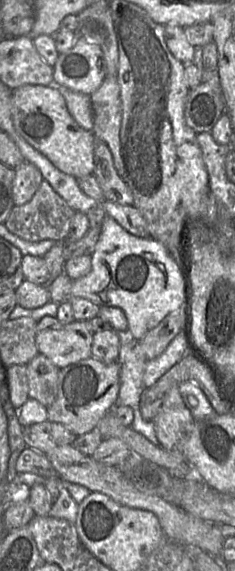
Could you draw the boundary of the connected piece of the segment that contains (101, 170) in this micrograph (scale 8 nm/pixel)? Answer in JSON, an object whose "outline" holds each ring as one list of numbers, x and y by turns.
{"outline":[[95,137,94,142,94,169,92,175,102,189,105,200,122,205,134,204,132,191,115,168,110,148,97,137]]}

